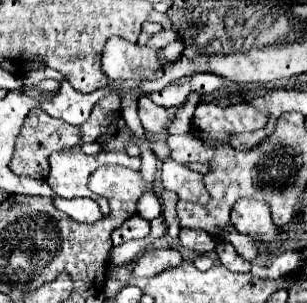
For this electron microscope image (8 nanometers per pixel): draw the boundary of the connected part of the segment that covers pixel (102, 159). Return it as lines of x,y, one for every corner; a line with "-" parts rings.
69,149
69,151
59,151
55,155
49,155
49,163
51,163
51,173
47,177
47,183
49,183
49,187
57,195
69,197
69,199
73,199
73,197
91,197
91,199
95,199
101,205
103,215
109,215
107,201
103,197
97,197
95,193
87,191
87,179
89,179
89,175
97,167
103,167
103,165
123,165
123,167
129,167
133,171
139,171
139,167
141,167
141,159
139,157
131,157
125,151
99,151
95,155
85,155
81,149

